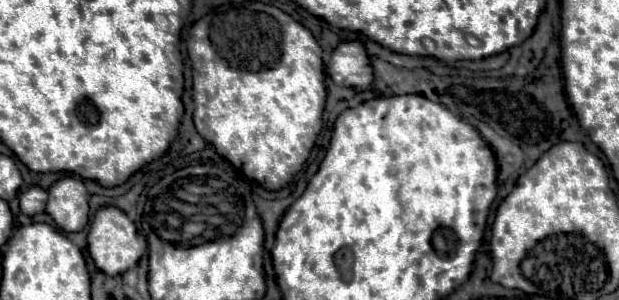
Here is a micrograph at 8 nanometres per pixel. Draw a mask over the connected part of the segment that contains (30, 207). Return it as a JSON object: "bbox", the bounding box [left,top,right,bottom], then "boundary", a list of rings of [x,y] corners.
{"bbox":[19,187,47,215],"boundary":[[[29,187],[25,193],[19,195],[19,201],[21,201],[21,213],[23,215],[37,215],[37,213],[43,213],[45,211],[45,197],[47,197],[47,191],[41,189],[41,187]]]}

